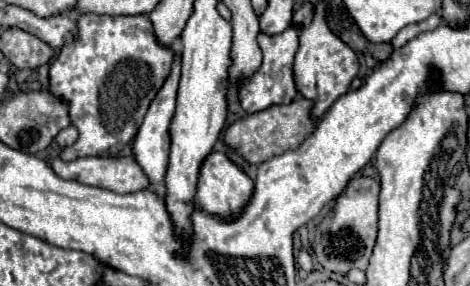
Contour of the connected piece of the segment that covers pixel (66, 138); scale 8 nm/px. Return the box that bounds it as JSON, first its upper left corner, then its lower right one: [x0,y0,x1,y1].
[56,127,78,147]

